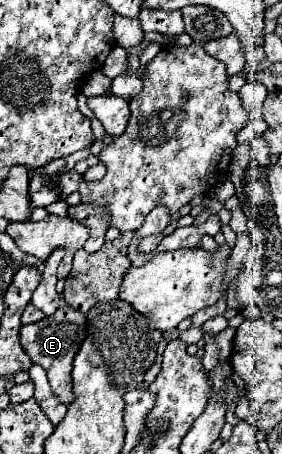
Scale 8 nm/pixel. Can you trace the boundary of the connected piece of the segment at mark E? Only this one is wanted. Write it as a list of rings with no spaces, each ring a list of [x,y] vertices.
[[[62,306],[52,316],[46,316],[40,322],[26,324],[20,328],[20,344],[24,352],[32,358],[34,364],[40,364],[48,372],[50,388],[64,404],[70,404],[74,400],[70,372],[72,372],[72,360],[84,340],[84,330],[86,330],[86,316],[70,306]]]

